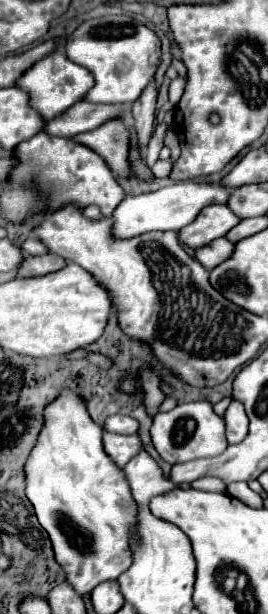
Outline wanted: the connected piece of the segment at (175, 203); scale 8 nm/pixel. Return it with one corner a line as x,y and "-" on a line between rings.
177,182
165,186
157,192
139,194
139,196
125,196
121,204
115,208
113,216
113,236
119,240
129,240
141,236
143,232
165,232
165,230
179,230
195,220
195,216
211,204
225,204
229,198
229,188
221,184
207,184
207,182

